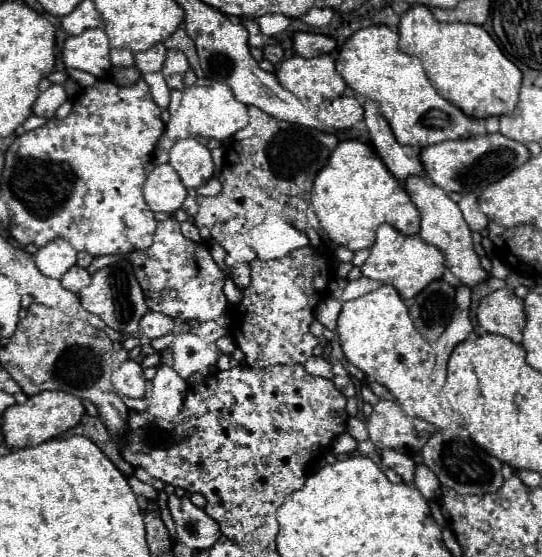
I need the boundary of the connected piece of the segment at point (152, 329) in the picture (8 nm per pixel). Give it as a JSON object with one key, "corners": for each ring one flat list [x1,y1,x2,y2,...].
{"corners":[[149,312,141,320,141,332,149,338,159,338,163,334,169,334,173,330,173,326,175,326,175,320,161,312]]}

